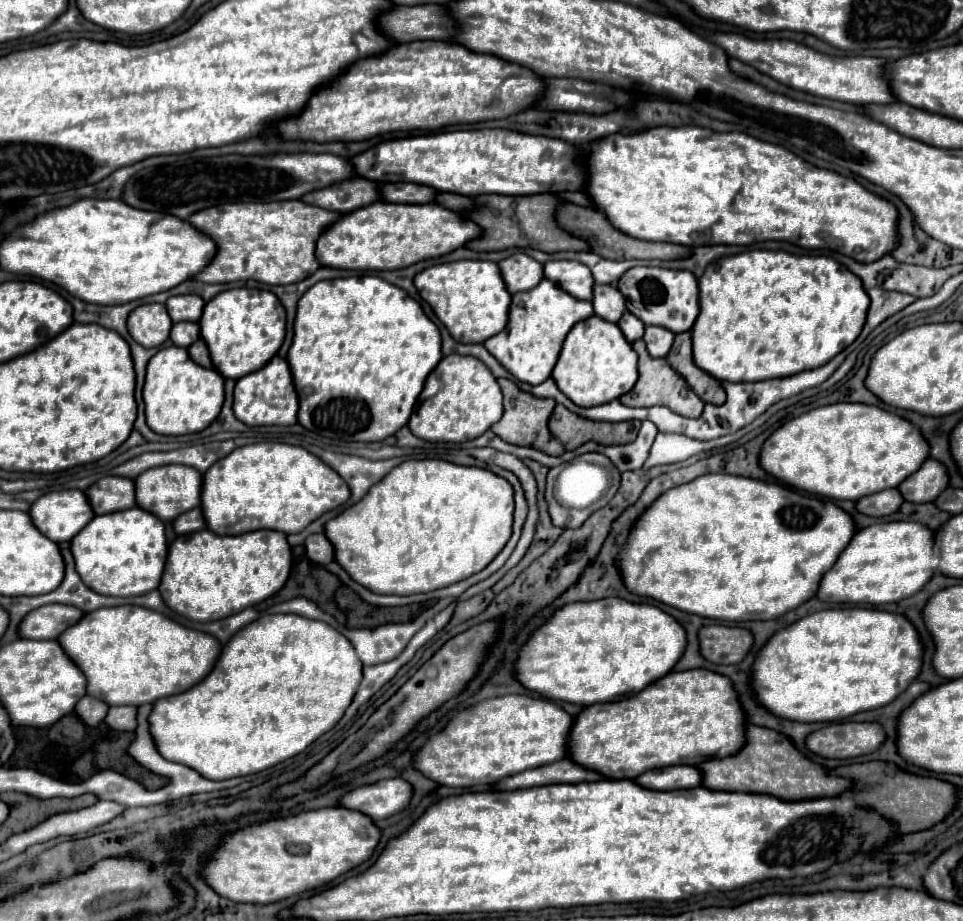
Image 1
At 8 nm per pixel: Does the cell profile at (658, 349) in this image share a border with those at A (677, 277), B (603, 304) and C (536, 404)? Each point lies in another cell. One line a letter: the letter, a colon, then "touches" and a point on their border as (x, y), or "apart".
A: touches (662, 327)
B: apart
C: apart

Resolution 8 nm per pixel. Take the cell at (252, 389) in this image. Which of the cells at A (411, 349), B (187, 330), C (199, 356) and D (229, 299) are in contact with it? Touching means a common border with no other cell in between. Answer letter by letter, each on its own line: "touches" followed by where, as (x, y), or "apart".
A: touches (294, 388)
B: apart
C: apart
D: touches (257, 369)

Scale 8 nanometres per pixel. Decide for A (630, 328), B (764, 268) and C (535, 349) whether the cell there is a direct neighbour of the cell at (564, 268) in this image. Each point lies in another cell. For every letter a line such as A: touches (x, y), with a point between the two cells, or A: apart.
A: apart
B: apart
C: touches (564, 290)

